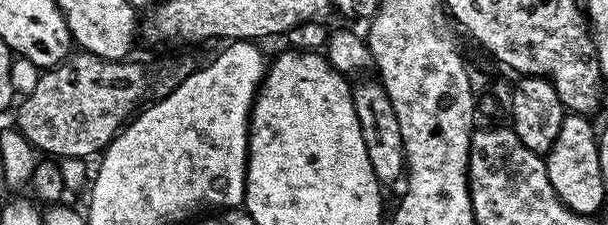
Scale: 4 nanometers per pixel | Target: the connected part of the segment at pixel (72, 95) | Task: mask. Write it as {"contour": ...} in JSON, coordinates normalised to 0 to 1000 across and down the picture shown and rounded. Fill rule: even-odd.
{"contour":[[[122,236],[99,293],[72,316],[66,333],[69,347],[56,373],[54,404],[36,444],[35,476],[31,453],[26,569],[69,689],[94,711],[107,698],[146,711],[151,684],[164,689],[192,609],[201,564],[220,520],[227,476],[240,449],[237,436],[243,418],[252,444],[271,436],[294,369],[308,356],[308,338],[327,307],[326,280],[304,258],[293,293],[243,329],[219,271],[184,276],[155,240]]]}

